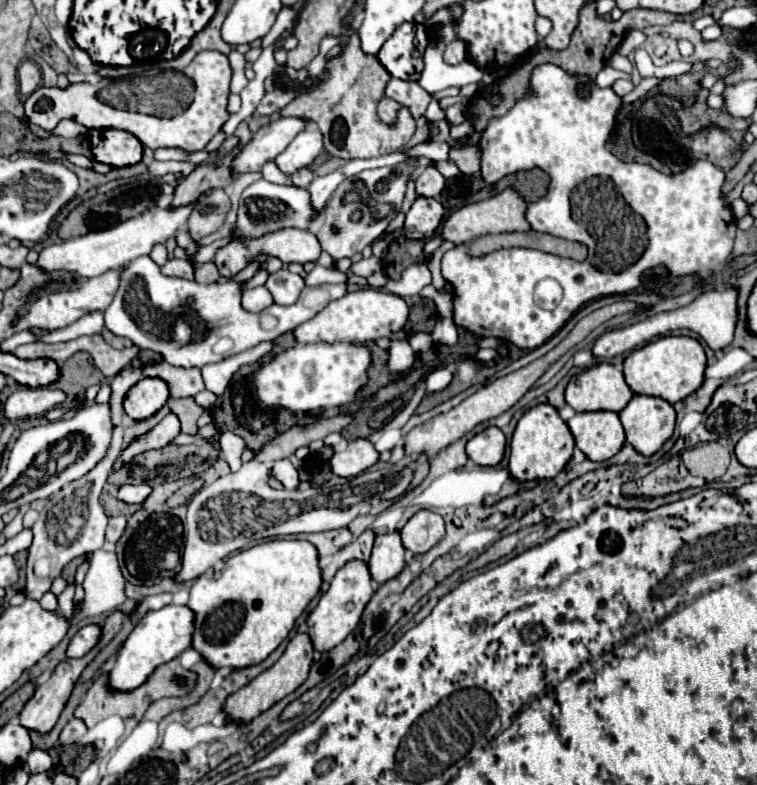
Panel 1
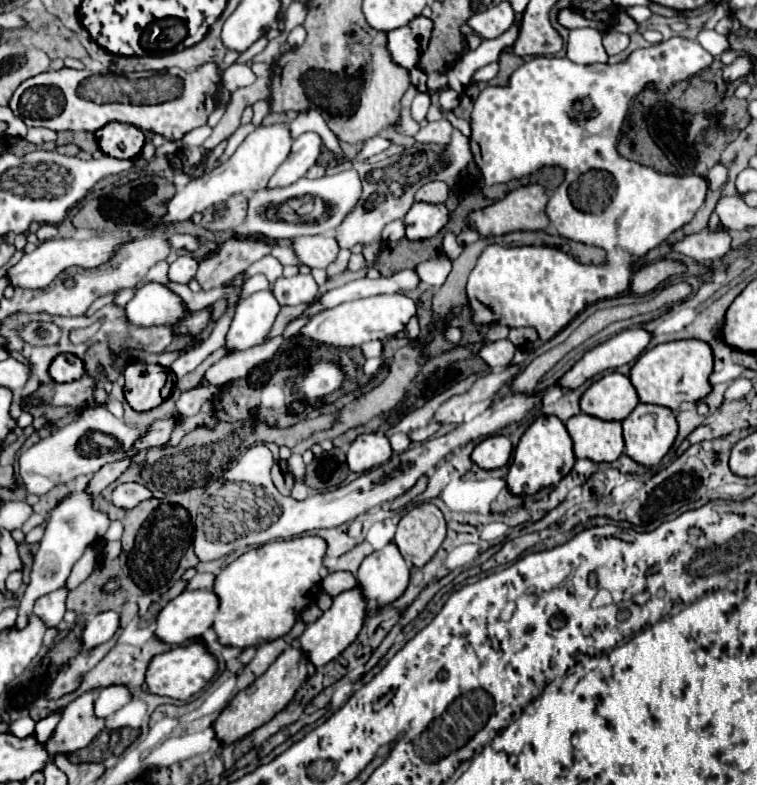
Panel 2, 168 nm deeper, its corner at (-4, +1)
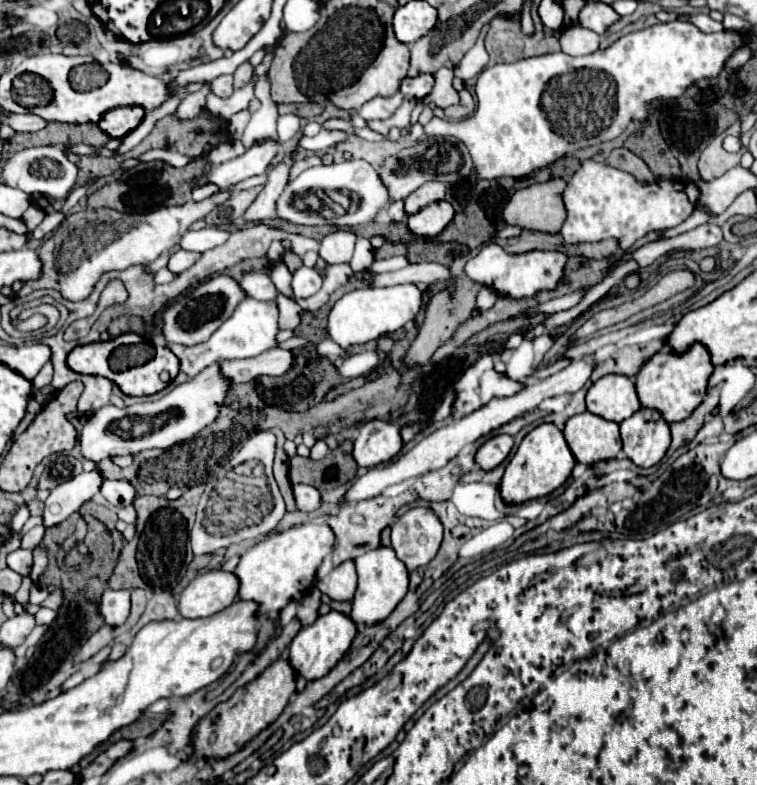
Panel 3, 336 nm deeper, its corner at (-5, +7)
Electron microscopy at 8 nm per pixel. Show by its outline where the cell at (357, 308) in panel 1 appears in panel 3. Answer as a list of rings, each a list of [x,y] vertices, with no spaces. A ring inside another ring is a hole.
[[[415,284],[389,286],[389,288],[359,288],[347,292],[343,298],[335,302],[335,306],[327,316],[327,332],[343,348],[367,344],[371,340],[377,340],[379,336],[403,328],[409,320],[417,316],[419,308],[421,308],[421,292]]]

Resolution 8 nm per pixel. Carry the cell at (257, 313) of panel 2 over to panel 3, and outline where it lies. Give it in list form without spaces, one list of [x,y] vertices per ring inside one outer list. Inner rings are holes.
[[[243,298],[235,312],[217,328],[217,332],[201,344],[195,346],[182,346],[179,344],[168,343],[161,333],[152,336],[154,345],[169,348],[181,362],[181,372],[187,374],[187,378],[195,378],[199,372],[203,372],[207,366],[221,358],[251,358],[261,354],[263,350],[269,350],[275,346],[275,334],[279,332],[277,328],[277,302],[275,300],[255,300],[255,298]]]

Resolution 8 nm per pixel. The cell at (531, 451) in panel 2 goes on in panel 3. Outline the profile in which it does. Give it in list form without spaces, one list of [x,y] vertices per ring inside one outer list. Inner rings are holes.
[[[543,422],[523,438],[515,456],[507,464],[501,484],[499,484],[501,496],[509,504],[521,504],[531,498],[547,496],[549,492],[559,488],[569,478],[573,466],[575,466],[575,456],[567,444],[563,432],[555,424]]]

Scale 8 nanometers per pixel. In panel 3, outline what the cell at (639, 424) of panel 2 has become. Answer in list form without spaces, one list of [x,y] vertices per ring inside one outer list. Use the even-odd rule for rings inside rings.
[[[651,408],[637,410],[621,422],[623,452],[641,468],[655,466],[671,444],[671,430],[665,418]]]

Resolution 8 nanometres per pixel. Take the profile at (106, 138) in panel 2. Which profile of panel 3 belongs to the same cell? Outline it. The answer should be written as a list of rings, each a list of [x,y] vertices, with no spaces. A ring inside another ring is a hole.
[[[125,106],[119,110],[109,110],[99,120],[99,128],[111,138],[123,138],[143,122],[143,114],[145,110],[141,106]]]

